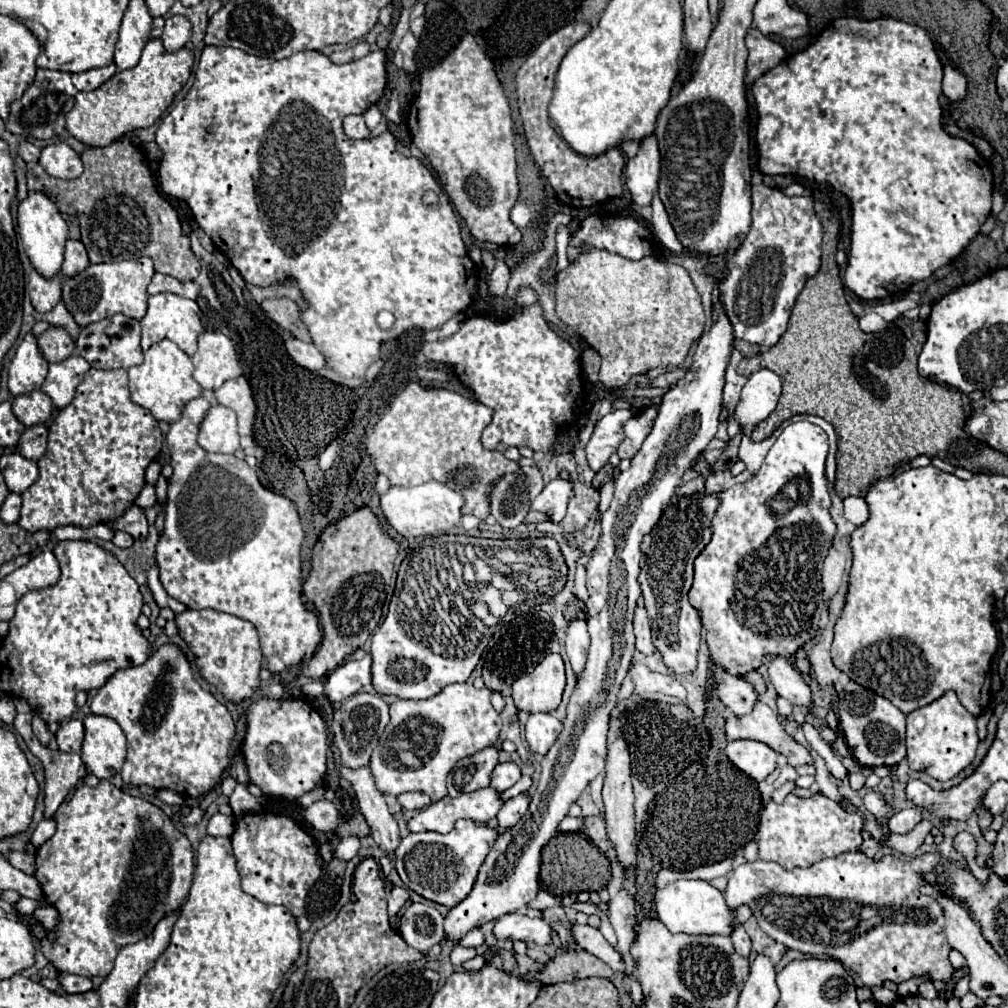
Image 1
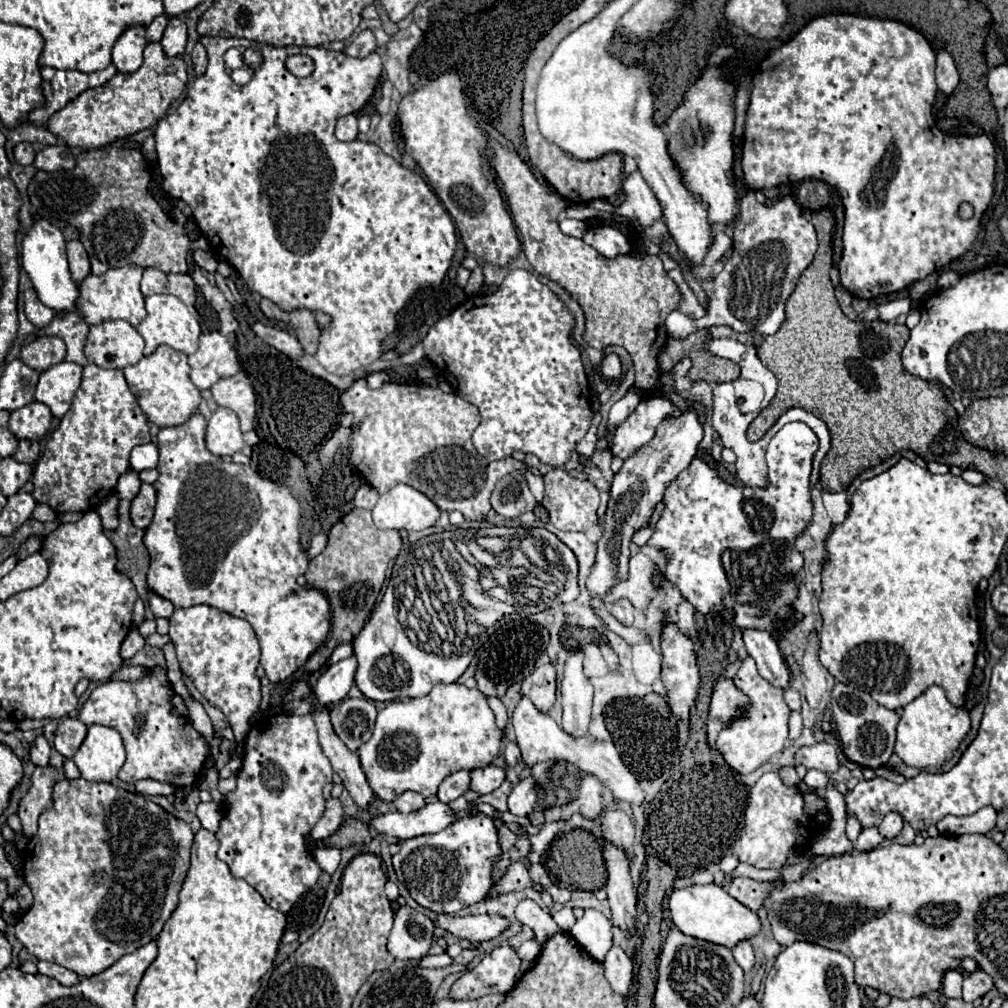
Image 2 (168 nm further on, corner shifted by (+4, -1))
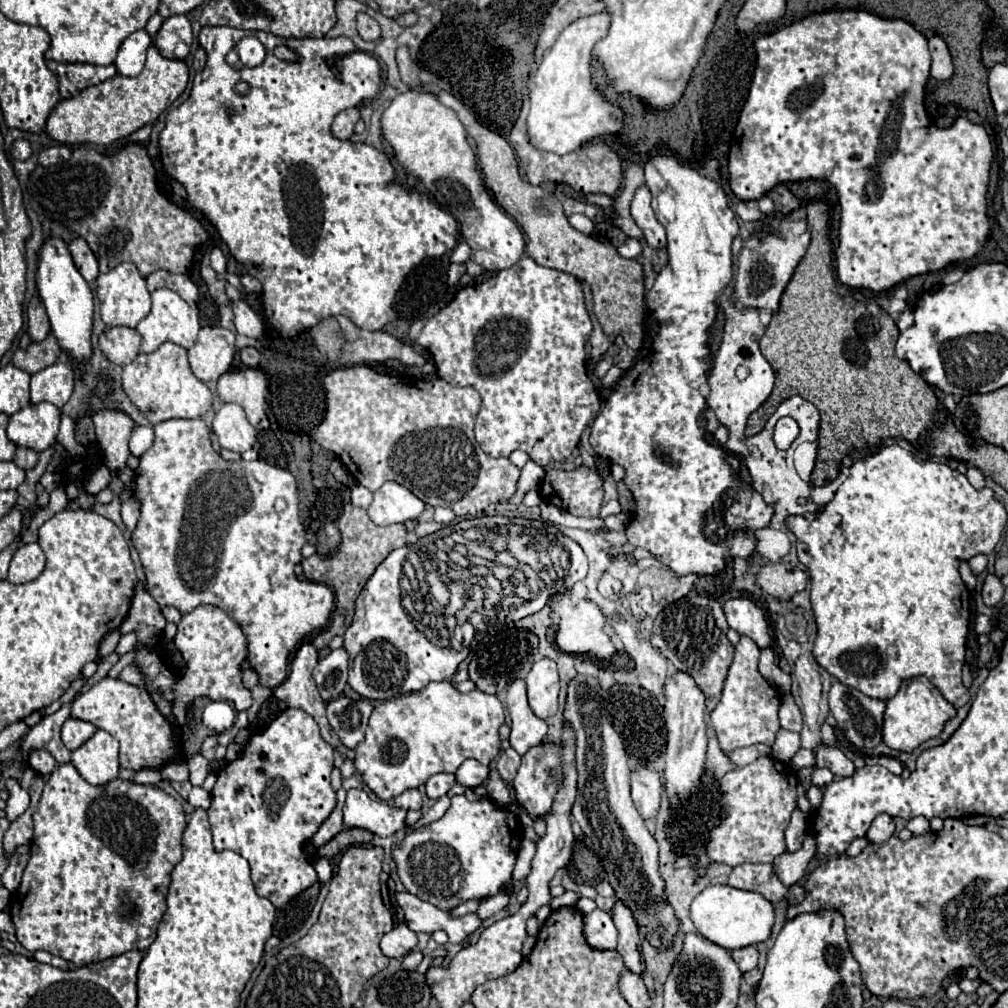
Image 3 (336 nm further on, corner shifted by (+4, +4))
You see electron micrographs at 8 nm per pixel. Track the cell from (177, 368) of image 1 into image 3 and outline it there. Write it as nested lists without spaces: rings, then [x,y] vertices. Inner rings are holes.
[[[172,342],[162,344],[152,354],[138,354],[134,362],[126,364],[122,372],[122,388],[150,424],[170,418],[200,418],[212,408],[212,394],[208,386],[192,374],[186,350]]]

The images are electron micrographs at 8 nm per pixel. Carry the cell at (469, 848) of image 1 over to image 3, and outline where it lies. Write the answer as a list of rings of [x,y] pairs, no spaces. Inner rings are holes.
[[[460,794],[452,796],[450,808],[440,820],[430,822],[408,834],[402,840],[400,848],[394,850],[392,854],[398,868],[398,876],[410,894],[442,910],[452,910],[454,906],[466,900],[482,900],[506,892],[512,882],[512,870],[516,866],[520,842],[522,842],[522,824],[508,808],[498,806],[490,798],[480,798],[476,802],[470,802],[466,800],[466,796]]]

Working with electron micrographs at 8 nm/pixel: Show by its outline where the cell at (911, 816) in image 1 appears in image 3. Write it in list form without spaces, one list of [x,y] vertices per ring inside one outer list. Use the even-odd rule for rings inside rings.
[[[880,814],[878,818],[874,818],[872,826],[866,832],[866,838],[872,844],[884,844],[888,842],[888,838],[894,834],[894,820],[888,814]]]

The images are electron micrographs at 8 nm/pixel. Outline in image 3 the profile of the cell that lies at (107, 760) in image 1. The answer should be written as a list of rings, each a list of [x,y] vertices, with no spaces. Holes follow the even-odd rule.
[[[98,730],[88,742],[72,752],[72,764],[80,776],[94,784],[104,786],[118,778],[118,742],[108,732]]]

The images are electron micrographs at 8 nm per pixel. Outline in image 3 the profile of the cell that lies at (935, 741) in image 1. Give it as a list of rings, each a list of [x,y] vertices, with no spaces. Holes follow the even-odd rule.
[[[924,676],[908,678],[900,684],[900,690],[886,700],[886,712],[884,712],[884,726],[882,726],[882,742],[900,752],[912,752],[928,738],[934,738],[942,732],[946,720],[950,720],[956,714],[954,706],[944,700],[944,696],[932,686],[932,682]]]

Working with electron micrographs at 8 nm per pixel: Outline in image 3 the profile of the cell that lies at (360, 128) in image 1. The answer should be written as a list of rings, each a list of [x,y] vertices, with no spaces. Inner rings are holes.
[[[348,108],[344,112],[340,112],[334,122],[332,122],[332,134],[340,140],[350,140],[354,134],[354,126],[360,120],[360,112],[358,108]]]

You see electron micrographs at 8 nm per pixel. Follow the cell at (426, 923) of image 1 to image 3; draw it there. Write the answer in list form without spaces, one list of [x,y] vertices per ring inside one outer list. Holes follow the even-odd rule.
[[[402,922],[394,926],[388,934],[384,934],[380,942],[380,950],[386,958],[400,958],[406,956],[410,950],[414,950],[416,944],[418,944],[416,934]]]

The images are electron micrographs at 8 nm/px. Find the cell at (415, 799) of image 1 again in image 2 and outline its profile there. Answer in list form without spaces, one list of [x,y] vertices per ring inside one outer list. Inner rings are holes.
[[[406,791],[402,793],[398,799],[394,799],[394,805],[400,813],[410,813],[410,811],[416,811],[420,807],[426,805],[424,797],[420,793],[414,793],[414,791]]]

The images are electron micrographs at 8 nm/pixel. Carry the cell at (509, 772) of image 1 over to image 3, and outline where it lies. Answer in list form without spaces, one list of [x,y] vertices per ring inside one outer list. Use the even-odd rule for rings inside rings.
[[[464,760],[456,770],[456,782],[462,786],[480,786],[488,778],[488,768],[476,760]]]

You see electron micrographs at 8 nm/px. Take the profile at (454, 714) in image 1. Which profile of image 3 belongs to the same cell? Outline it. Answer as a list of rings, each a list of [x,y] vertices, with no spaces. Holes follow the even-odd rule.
[[[430,682],[424,690],[402,694],[383,700],[372,710],[364,742],[356,746],[356,770],[368,788],[380,798],[390,800],[408,788],[420,788],[426,780],[438,772],[456,772],[466,758],[474,758],[488,766],[500,752],[498,728],[504,724],[504,706],[496,696],[472,690],[468,694],[458,692],[450,682]]]

